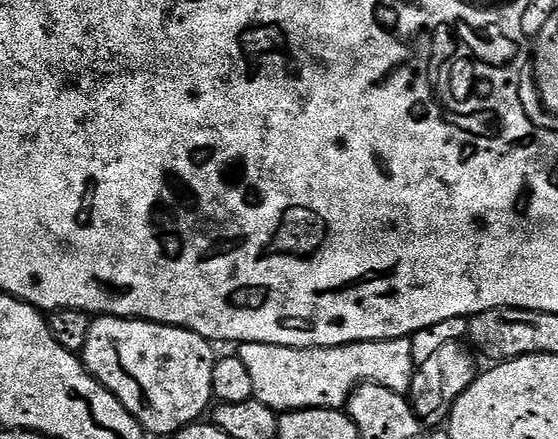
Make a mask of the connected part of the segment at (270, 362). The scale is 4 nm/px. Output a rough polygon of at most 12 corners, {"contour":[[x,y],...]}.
{"contour":[[410,339],[340,348],[249,342],[254,399],[342,409],[359,384],[407,394]]}

